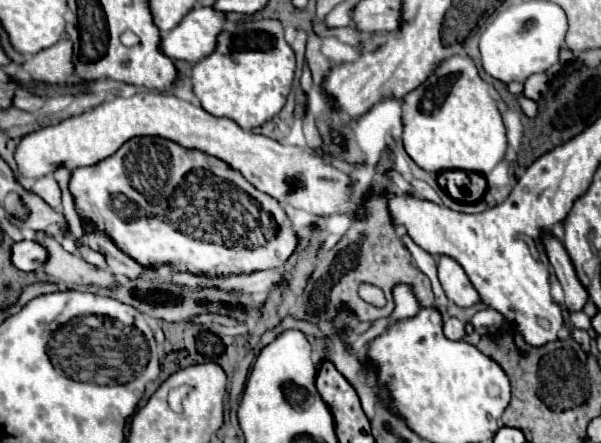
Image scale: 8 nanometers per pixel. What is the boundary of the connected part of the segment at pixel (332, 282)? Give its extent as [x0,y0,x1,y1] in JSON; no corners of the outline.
[303,151,433,323]

